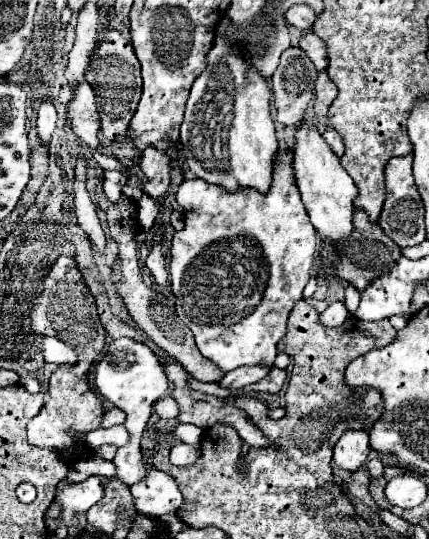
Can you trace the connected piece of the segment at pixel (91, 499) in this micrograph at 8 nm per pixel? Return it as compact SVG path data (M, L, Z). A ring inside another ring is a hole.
M90 477L78 485L68 485L64 481L58 483L56 501L62 505L62 519L72 519L74 515L84 513L86 507L98 503L108 481L109 478L105 477Z

